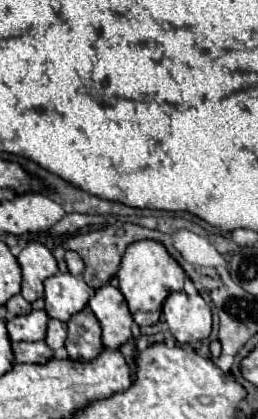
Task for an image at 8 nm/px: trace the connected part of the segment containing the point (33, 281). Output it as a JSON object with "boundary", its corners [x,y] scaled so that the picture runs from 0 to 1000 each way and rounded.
{"boundary":[[[109,575],[70,609],[70,628],[85,637],[85,709],[124,723],[171,704],[171,666],[225,652],[217,618],[155,575]]]}

